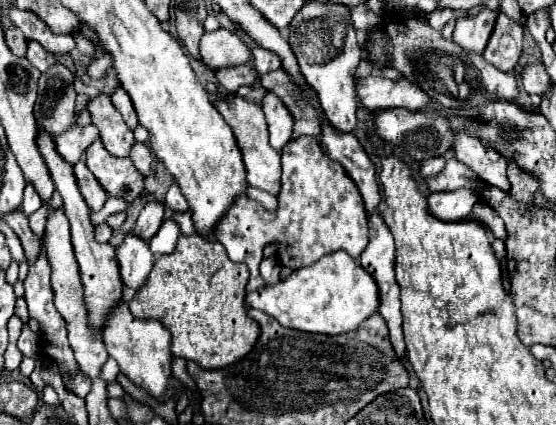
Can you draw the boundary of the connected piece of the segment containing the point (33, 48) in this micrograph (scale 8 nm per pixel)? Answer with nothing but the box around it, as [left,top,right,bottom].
[25,42,55,72]

